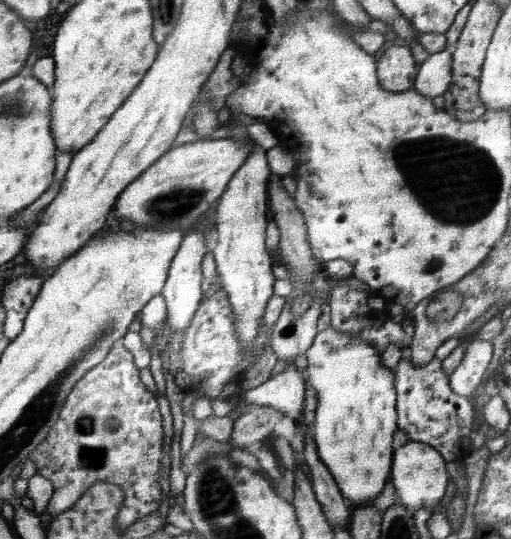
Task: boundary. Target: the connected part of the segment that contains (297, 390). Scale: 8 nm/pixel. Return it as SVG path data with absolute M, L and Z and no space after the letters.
M291 363L276 377L268 379L258 387L246 390L243 397L253 405L273 406L283 416L292 418L298 424L303 411L307 385L306 373L299 372L294 363Z

